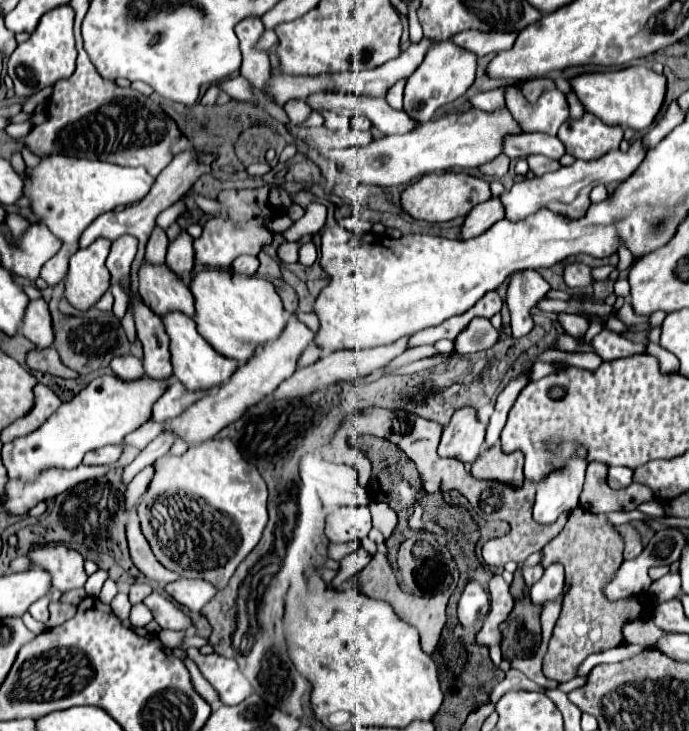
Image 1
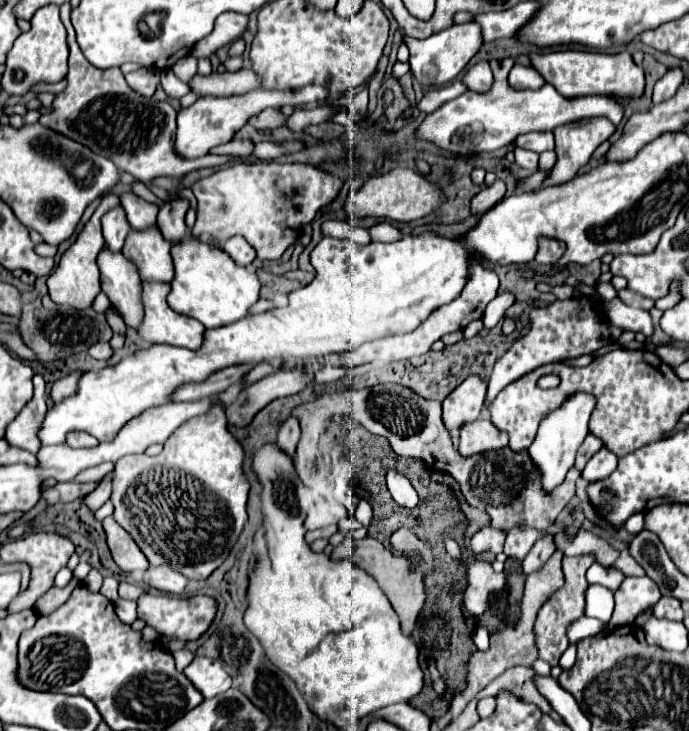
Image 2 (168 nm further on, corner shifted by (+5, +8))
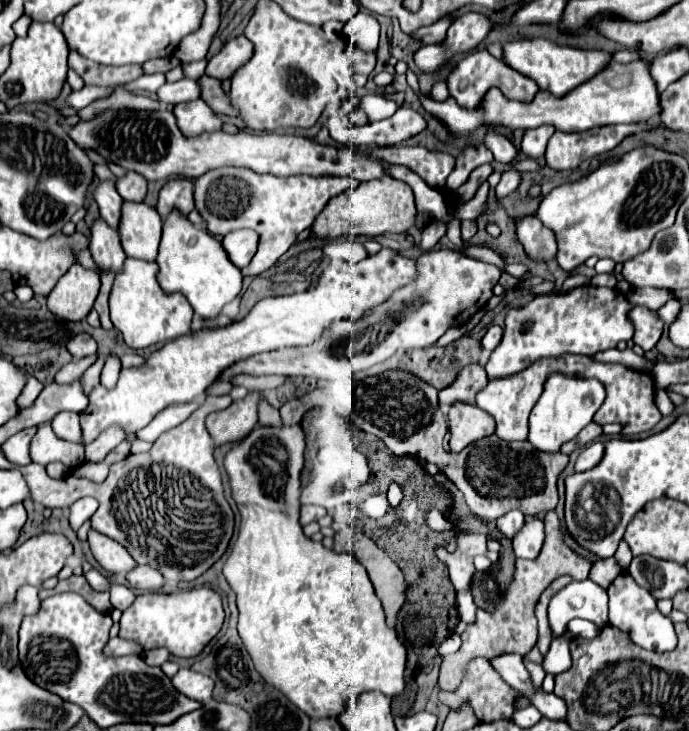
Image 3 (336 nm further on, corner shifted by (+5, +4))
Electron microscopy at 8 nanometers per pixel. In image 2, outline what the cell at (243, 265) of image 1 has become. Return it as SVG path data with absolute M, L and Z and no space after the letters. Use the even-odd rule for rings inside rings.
M241 236L229 238L225 244L221 244L221 248L223 248L223 250L233 258L233 262L239 264L239 266L249 266L249 264L255 262L255 250L253 250L253 246L249 246L247 240L241 238Z

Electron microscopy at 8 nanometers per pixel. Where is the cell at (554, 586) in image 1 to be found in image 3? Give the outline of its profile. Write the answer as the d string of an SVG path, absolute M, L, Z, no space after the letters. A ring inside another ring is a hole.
M539 518L525 520L523 528L513 536L513 552L517 558L529 558L537 556L541 550L541 540L543 540L543 524Z

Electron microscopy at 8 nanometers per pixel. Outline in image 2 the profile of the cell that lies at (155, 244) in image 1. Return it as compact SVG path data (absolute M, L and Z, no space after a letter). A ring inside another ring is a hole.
M123 194L121 196L121 206L127 214L127 220L129 220L131 228L147 230L147 228L155 226L155 218L157 218L157 212L159 212L159 208L155 204L149 204L135 194Z

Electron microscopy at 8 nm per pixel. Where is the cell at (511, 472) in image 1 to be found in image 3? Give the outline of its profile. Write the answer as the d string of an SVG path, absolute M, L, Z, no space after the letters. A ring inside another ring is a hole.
M455 402L449 408L449 434L451 434L451 450L461 452L465 444L473 440L491 436L495 432L495 420L475 404Z

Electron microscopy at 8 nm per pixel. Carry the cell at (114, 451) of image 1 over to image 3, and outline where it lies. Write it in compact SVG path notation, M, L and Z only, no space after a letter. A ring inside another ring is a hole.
M59 412L51 420L51 426L59 438L81 444L81 426L79 426L79 414L77 412Z

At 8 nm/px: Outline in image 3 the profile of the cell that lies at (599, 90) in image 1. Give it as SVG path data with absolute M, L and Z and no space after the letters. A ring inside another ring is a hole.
M525 38L525 40L515 40L503 46L503 58L501 58L509 68L521 72L523 76L531 78L537 82L541 90L551 92L553 96L565 96L585 80L593 78L597 72L601 72L609 62L611 54L599 52L599 50L581 50L581 48L571 48L571 46L559 46L551 40L545 38Z

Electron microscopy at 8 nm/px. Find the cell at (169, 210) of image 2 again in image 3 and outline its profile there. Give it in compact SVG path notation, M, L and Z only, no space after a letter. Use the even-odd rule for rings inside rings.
M167 180L165 186L159 192L159 204L157 212L161 218L165 218L173 208L177 208L181 214L189 214L195 204L193 204L193 184L191 180Z

